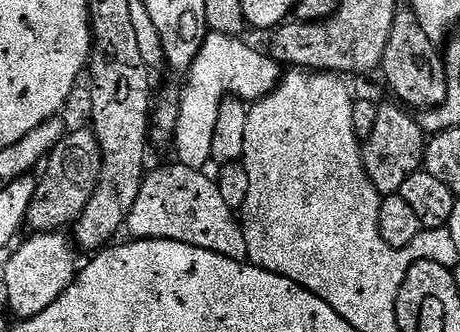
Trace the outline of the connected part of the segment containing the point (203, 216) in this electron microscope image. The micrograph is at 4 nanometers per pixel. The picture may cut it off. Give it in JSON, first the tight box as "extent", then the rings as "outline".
{"extent":[127,163,249,261],"outline":[[[180,163],[165,165],[146,176],[141,184],[139,199],[135,199],[135,207],[131,207],[127,222],[127,233],[130,238],[142,241],[178,241],[191,247],[203,247],[203,251],[215,251],[215,255],[227,255],[227,259],[249,261],[247,255],[247,239],[241,230],[238,214],[227,207],[223,195],[219,195],[219,187],[208,172],[192,169]]]}

